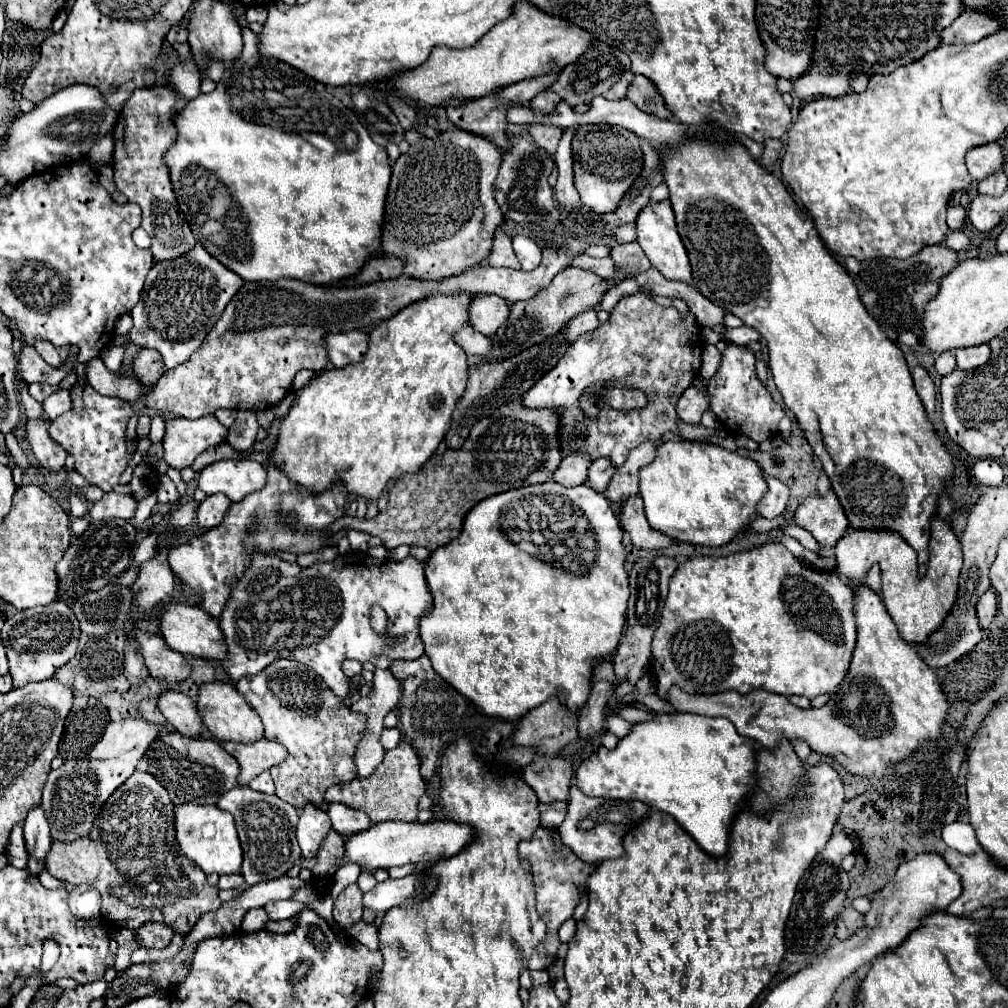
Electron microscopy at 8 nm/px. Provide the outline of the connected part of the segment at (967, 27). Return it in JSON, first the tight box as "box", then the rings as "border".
{"box":[939,12,999,44],"border":[[[963,12],[949,28],[941,32],[939,40],[941,44],[971,44],[997,32],[999,28],[999,22],[983,12]]]}

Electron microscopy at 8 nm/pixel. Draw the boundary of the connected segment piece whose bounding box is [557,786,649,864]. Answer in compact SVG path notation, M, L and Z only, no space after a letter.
M577 786L569 788L569 808L565 822L557 828L565 846L569 846L581 860L593 864L607 858L619 858L625 854L623 838L631 826L641 824L649 814L649 806L639 800L613 800L613 798L591 798L585 796Z

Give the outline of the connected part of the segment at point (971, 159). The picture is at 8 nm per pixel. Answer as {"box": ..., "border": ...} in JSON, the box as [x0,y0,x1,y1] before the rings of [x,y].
{"box":[965,142,1005,182],"border":[[[993,142],[993,144],[983,144],[981,148],[969,150],[969,156],[965,160],[967,160],[969,174],[979,182],[1003,168],[1005,154],[1003,154],[1003,148],[997,142]]]}

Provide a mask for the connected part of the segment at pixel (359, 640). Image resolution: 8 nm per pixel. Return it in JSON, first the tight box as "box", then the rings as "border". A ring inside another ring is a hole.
{"box":[219,552,433,698],"border":[[[351,552],[343,556],[339,554],[331,562],[315,562],[309,568],[301,568],[297,562],[291,564],[281,560],[279,556],[255,554],[249,568],[243,572],[237,584],[233,584],[229,602],[225,604],[225,610],[219,618],[219,626],[229,646],[229,658],[223,660],[223,666],[229,678],[237,682],[245,674],[261,672],[277,658],[297,660],[311,666],[335,692],[335,696],[345,698],[349,692],[349,684],[345,684],[345,674],[341,672],[343,660],[353,658],[367,662],[367,658],[371,656],[371,660],[375,658],[375,668],[389,668],[389,662],[393,662],[395,658],[417,660],[425,652],[419,634],[419,618],[433,606],[431,600],[433,596],[425,580],[425,562],[413,556],[407,556],[401,562],[391,562],[387,558],[379,560],[367,556],[365,552]],[[373,604],[379,604],[387,614],[387,636],[393,638],[391,646],[385,636],[375,634],[369,626],[369,610]]]}

